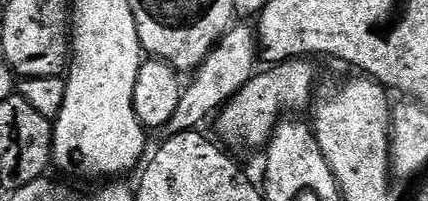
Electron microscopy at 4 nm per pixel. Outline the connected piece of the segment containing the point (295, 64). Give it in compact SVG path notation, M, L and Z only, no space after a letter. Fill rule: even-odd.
M292 60L272 65L267 68L264 74L263 71L256 73L255 77L249 80L249 84L245 84L245 88L241 88L241 92L234 94L230 102L218 111L220 138L218 138L218 141L227 148L232 148L231 146L248 146L249 149L255 150L258 146L260 148L266 147L273 137L275 127L279 125L284 116L290 115L287 114L290 110L303 110L306 106L308 109L312 105L313 93L311 94L311 89L315 86L315 70L307 62L310 61Z

